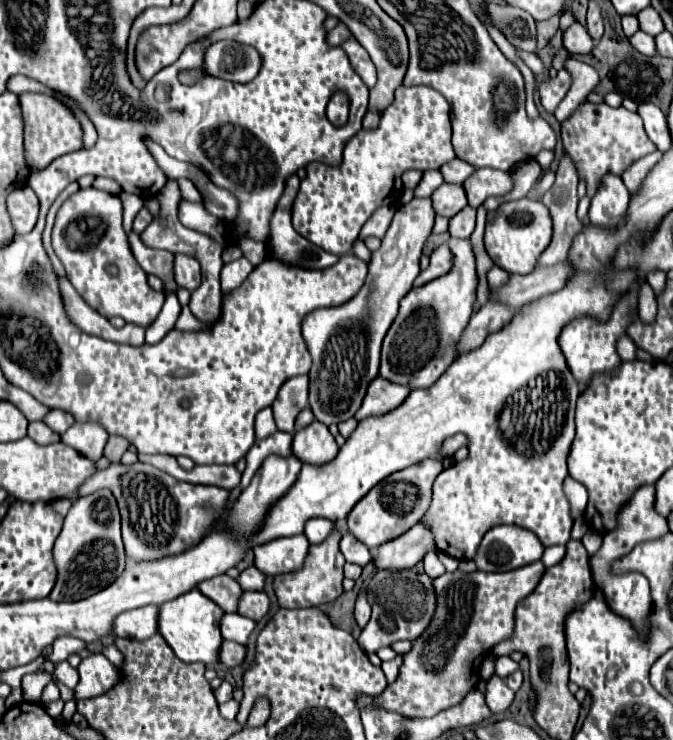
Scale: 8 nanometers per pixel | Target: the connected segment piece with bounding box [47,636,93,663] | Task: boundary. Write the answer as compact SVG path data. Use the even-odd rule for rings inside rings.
M70 636L57 638L52 644L52 648L52 653L47 655L52 663L67 660L68 656L74 652L77 652L81 658L85 658L93 654L85 649L86 643L84 641Z

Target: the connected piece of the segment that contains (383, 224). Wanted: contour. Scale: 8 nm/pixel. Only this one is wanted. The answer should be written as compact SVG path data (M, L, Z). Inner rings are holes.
M380 206L372 218L364 224L362 232L360 232L360 240L366 240L368 236L376 236L376 238L384 238L386 234L386 228L390 226L390 220L392 220L392 212L394 208L390 206Z

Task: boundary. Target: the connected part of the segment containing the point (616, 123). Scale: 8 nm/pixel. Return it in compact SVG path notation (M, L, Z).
M582 104L564 124L562 124L562 142L566 154L572 158L580 180L586 182L588 198L594 198L598 186L606 174L622 176L622 172L640 160L646 154L652 154L656 148L648 142L644 134L640 116L626 110L624 106L612 108L608 104Z

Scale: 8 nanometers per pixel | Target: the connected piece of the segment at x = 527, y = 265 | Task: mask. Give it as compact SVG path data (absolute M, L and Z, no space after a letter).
M522 198L506 202L488 216L484 234L486 252L494 260L494 264L504 268L508 274L532 272L540 254L548 248L550 240L552 240L552 216L540 200Z

